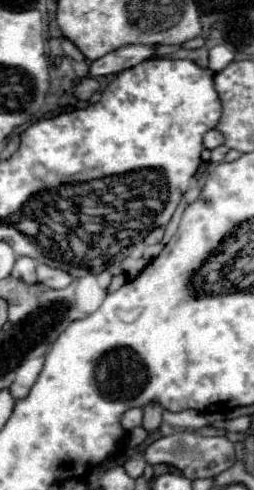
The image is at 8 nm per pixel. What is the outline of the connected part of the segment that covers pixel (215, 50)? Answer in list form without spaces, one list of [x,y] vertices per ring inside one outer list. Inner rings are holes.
[[[216,45],[208,53],[208,69],[212,69],[214,73],[222,71],[232,61],[234,61],[234,51],[226,45]]]

